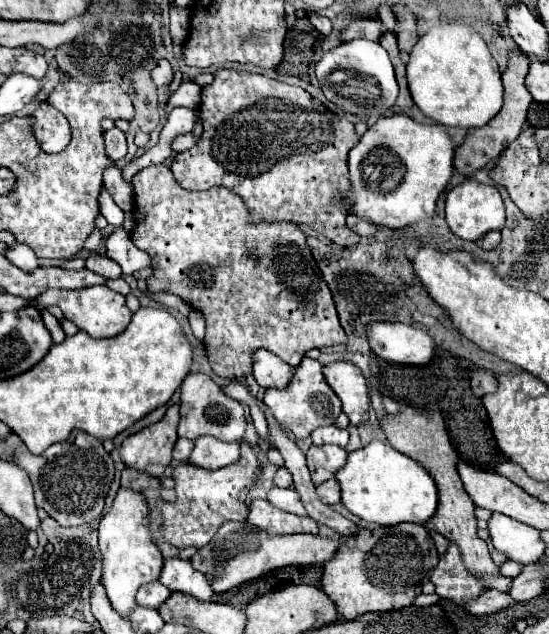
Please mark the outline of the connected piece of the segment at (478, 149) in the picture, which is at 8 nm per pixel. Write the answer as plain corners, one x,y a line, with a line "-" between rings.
512,53
506,71
502,73
502,83
504,83
504,107
500,109
500,113
484,127
478,129
470,129
466,141
456,149
456,157
454,157
454,167
458,173
462,173
464,177
472,177
476,171
484,169
490,161
494,161
522,131
522,125
526,123
526,111
532,103
532,95
524,85
524,79
528,75
528,57
524,53

